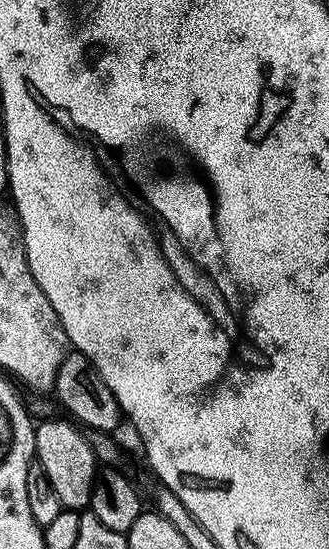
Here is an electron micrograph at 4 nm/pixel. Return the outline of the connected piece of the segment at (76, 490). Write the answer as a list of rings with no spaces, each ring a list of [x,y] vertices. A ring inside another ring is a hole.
[[[53,418],[50,422],[37,426],[35,458],[43,472],[47,472],[47,480],[51,480],[51,488],[55,488],[55,496],[59,496],[62,507],[69,509],[70,506],[71,509],[77,510],[76,512],[81,512],[90,505],[93,497],[99,463],[93,454],[90,439],[85,434],[81,435],[82,431],[72,421],[69,422],[60,422],[59,419]]]

